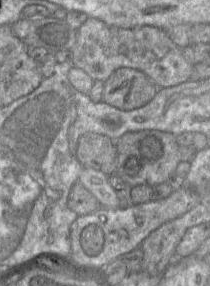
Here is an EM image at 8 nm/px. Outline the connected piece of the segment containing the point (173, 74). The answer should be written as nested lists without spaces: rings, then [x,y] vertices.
[[[91,17],[76,30],[76,42],[69,50],[69,60],[73,67],[80,68],[93,80],[105,81],[119,68],[132,68],[144,73],[159,88],[189,81],[194,68],[165,30],[154,26],[125,29]]]

